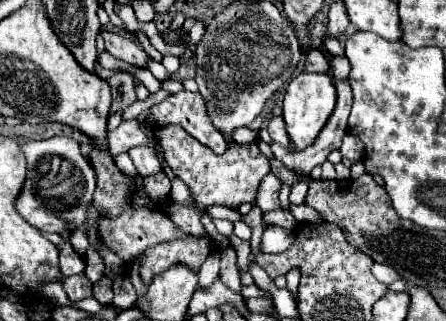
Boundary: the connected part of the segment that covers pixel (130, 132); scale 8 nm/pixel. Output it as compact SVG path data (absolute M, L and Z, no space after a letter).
M137 118L123 120L115 130L111 130L107 134L107 146L109 146L109 154L111 156L117 156L119 152L127 152L133 146L151 146L155 150L155 154L157 154L157 160L159 160L161 168L167 168L165 158L157 150L157 140L155 138L149 138L141 130L141 122Z

